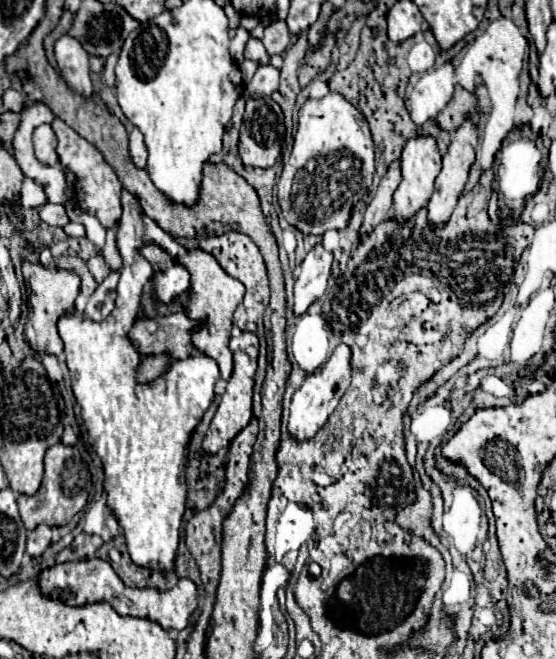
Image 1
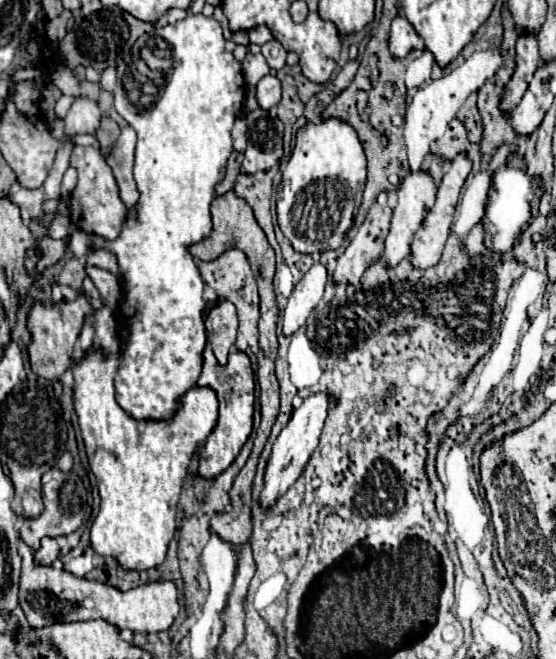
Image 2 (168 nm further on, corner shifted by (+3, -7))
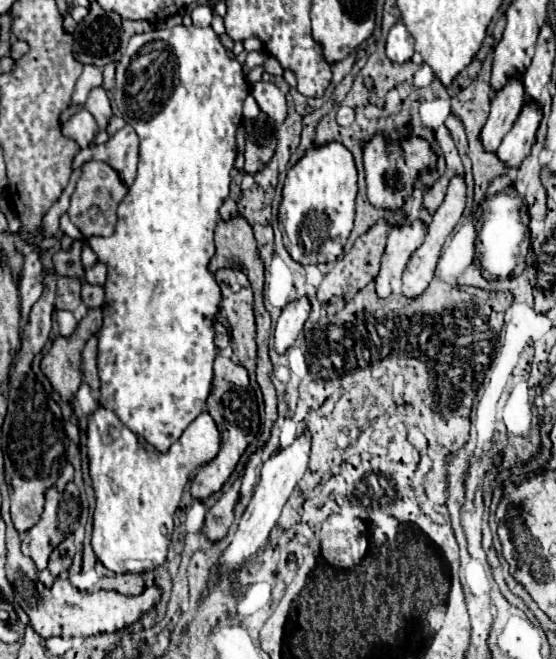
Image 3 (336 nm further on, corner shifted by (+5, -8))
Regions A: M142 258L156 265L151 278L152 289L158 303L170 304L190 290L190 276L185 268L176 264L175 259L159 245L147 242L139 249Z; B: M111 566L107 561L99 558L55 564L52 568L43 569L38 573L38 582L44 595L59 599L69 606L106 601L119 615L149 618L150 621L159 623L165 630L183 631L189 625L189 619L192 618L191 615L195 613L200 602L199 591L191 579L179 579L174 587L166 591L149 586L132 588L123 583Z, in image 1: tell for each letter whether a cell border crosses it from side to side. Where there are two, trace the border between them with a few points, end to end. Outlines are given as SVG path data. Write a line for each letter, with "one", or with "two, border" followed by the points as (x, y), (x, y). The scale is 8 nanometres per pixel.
A: one
B: one

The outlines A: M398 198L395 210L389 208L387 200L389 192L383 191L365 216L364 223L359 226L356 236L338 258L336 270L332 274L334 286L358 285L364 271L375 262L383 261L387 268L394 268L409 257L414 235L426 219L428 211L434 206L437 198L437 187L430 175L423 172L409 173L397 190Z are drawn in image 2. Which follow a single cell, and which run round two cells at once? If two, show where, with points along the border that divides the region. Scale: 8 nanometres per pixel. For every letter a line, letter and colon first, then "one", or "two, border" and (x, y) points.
A: two, border (393, 210), (390, 227), (384, 239), (382, 259)

